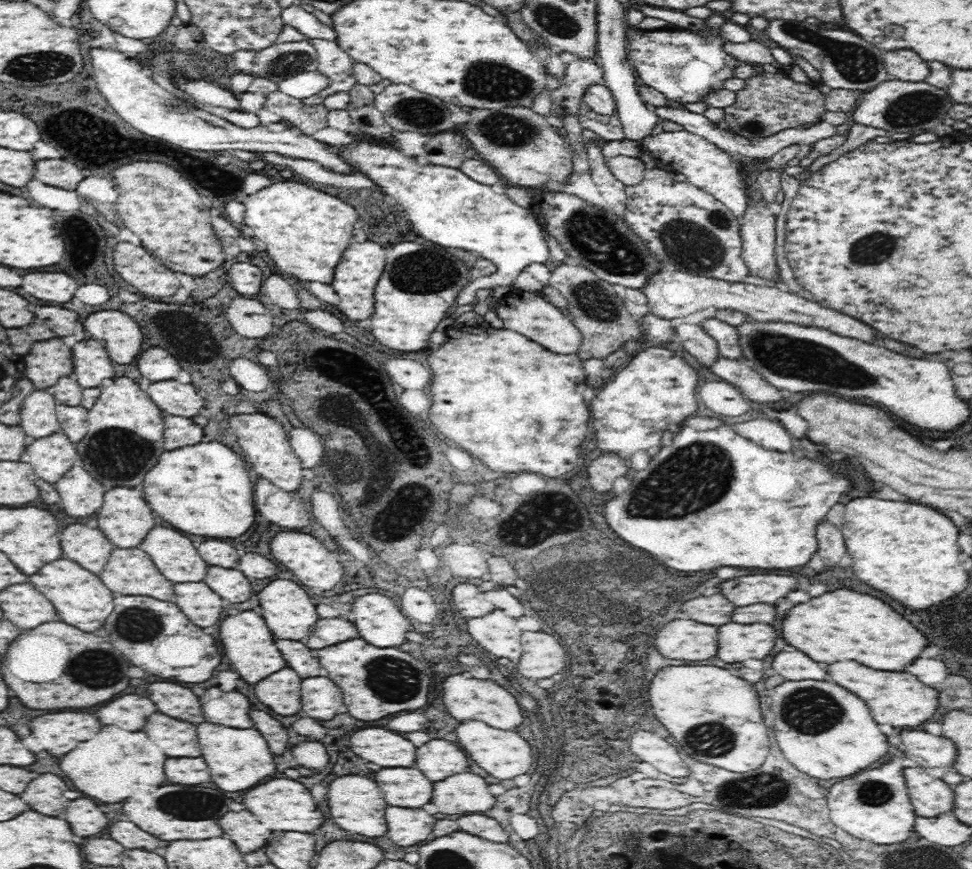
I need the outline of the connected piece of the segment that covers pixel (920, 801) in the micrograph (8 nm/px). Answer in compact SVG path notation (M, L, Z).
M906 768L904 778L916 818L936 818L952 812L956 798L952 786L928 776L924 768Z

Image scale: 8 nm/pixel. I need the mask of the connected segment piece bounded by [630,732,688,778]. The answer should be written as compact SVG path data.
M642 732L642 736L630 736L630 750L642 760L656 766L660 772L682 778L688 776L688 764L676 752L672 744L658 738L654 732Z

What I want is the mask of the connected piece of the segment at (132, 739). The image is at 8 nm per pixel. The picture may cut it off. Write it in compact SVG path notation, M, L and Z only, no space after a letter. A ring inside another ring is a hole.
M104 726L96 738L78 744L60 760L62 772L70 774L74 784L104 802L140 802L146 794L164 784L166 754L144 732L126 732L120 728Z

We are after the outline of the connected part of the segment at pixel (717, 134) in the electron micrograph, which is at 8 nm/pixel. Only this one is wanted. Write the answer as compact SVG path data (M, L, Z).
M670 104L670 106L650 106L650 110L654 110L654 114L658 116L658 118L662 118L662 120L670 120L670 122L676 122L676 124L682 124L684 126L684 130L688 130L688 132L692 132L692 134L698 134L698 136L702 136L702 138L706 138L708 142L712 142L712 144L716 144L718 148L722 148L724 152L732 152L732 154L740 154L740 156L746 156L746 158L754 158L754 160L762 160L762 158L772 158L774 154L778 154L780 150L784 150L784 148L788 148L788 146L794 146L794 144L798 144L798 146L804 146L804 144L816 144L816 142L820 142L820 140L828 140L828 138L832 138L832 136L836 136L836 132L838 132L838 128L836 126L832 126L832 124L826 124L826 122L816 122L816 124L812 124L810 128L806 128L806 130L802 130L802 128L790 128L790 130L784 130L784 132L778 132L778 134L774 134L774 136L766 136L766 138L758 138L758 140L748 140L748 138L744 138L744 136L736 136L736 134L730 134L730 132L726 132L726 130L722 130L722 128L718 128L714 122L710 122L704 114L694 114L694 112L688 112L686 108L682 108L682 106L674 106L674 104Z

